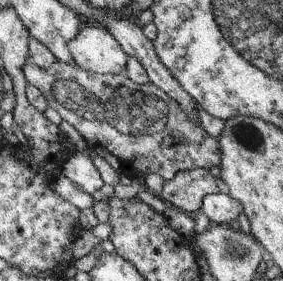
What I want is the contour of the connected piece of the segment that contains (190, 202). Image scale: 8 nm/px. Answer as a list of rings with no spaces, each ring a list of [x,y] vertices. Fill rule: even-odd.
[[[208,169],[179,171],[164,182],[157,197],[170,207],[194,216],[200,211],[203,199],[208,194],[220,192],[218,182]]]

